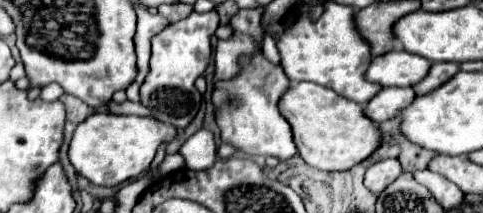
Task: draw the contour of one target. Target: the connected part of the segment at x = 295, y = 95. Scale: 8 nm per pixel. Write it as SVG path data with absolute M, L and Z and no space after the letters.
M293 82L279 100L279 112L293 128L299 156L317 170L349 170L379 146L379 130L363 116L363 106L335 94L331 88L313 82Z

